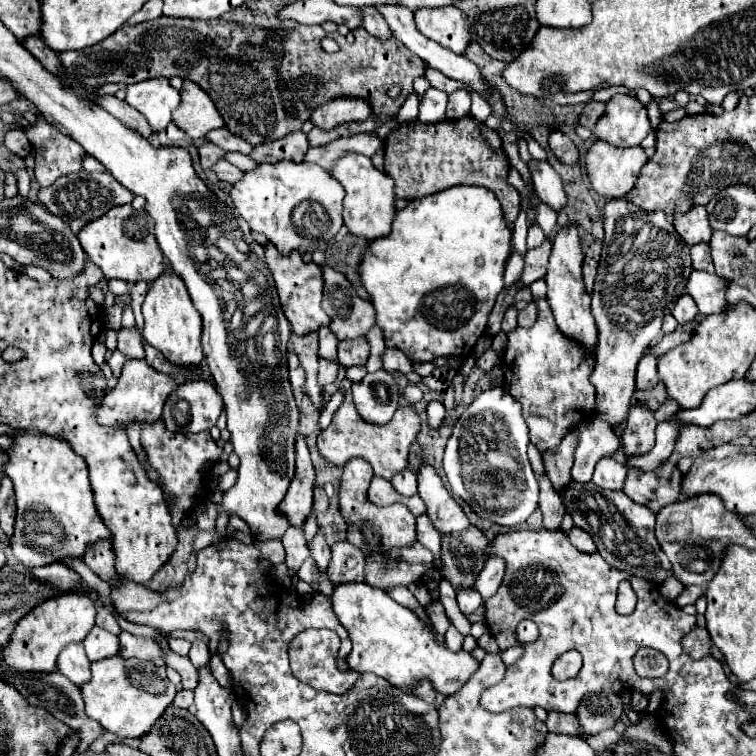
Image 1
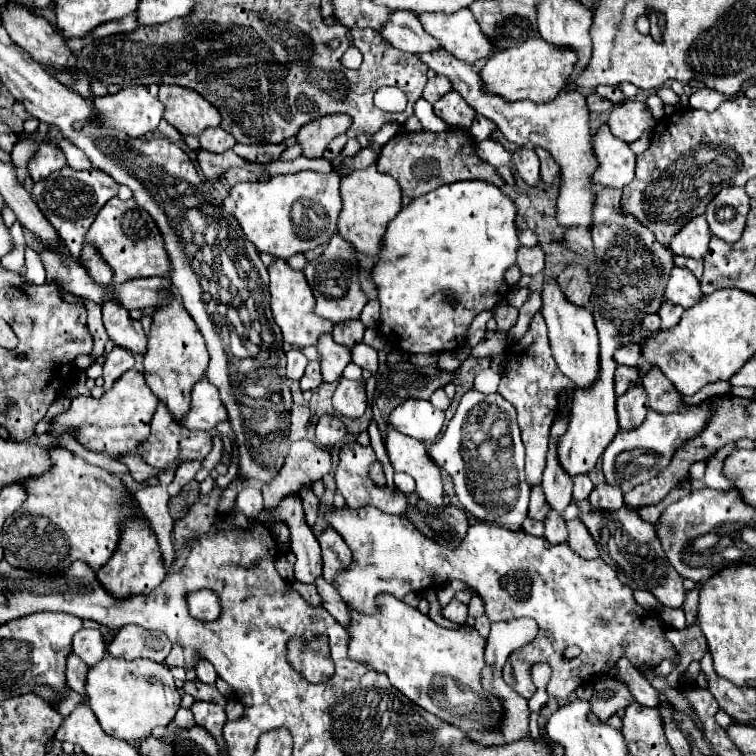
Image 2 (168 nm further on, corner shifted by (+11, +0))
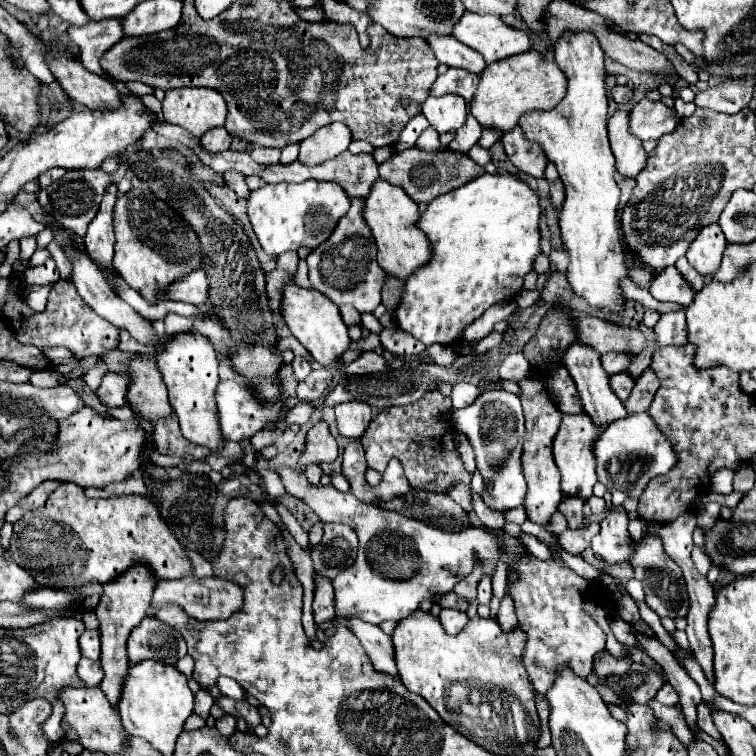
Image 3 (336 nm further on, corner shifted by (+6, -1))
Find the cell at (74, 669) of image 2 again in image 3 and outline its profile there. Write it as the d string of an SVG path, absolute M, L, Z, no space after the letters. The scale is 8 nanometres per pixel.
M83 658L77 666L77 672L81 676L81 680L85 682L85 686L99 686L101 680L103 680L103 668L99 662L93 662L93 660L87 660Z

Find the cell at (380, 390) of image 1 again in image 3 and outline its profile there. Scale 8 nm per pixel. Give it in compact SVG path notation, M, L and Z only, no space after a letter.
M347 402L335 406L337 430L349 440L357 440L365 434L371 422L371 406L365 402Z

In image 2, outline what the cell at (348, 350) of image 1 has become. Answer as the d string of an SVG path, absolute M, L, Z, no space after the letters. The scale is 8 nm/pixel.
M348 321L348 323L340 323L340 327L334 327L332 337L338 345L344 345L348 351L352 351L354 345L362 343L362 335L364 335L364 325L362 321Z

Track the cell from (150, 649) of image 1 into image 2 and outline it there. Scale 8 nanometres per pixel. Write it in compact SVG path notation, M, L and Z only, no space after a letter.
M126 625L114 633L112 641L108 643L108 653L120 659L150 659L156 663L164 663L166 655L170 653L172 643L166 639L164 633L148 631L144 627Z

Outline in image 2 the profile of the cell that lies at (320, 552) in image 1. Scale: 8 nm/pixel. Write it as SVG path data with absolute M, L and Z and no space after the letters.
M312 489L300 491L300 497L302 497L302 505L304 505L306 523L308 523L310 527L314 527L314 525L316 525L316 519L318 519L318 505L320 505L320 501L318 501L316 495L312 493Z

